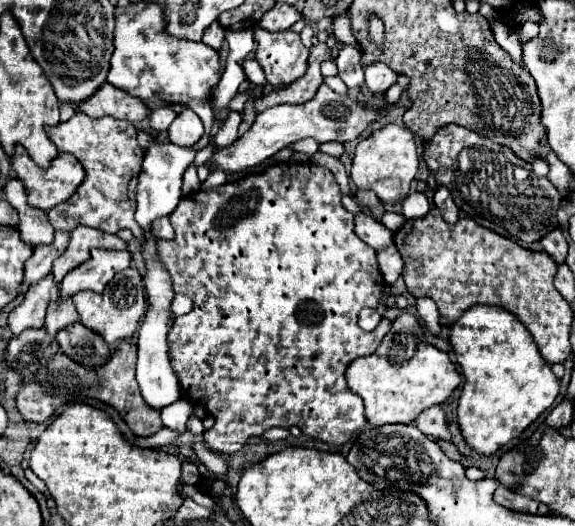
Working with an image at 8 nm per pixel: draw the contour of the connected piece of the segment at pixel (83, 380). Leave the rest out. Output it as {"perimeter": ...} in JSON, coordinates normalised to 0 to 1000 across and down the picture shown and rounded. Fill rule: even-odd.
{"perimeter":[[[223,648],[209,652],[205,663],[188,683],[188,690],[170,694],[170,698],[136,694],[118,675],[101,667],[83,686],[77,705],[70,705],[59,717],[38,721],[38,736],[35,736],[31,755],[28,755],[31,781],[42,793],[42,800],[49,800],[49,804],[77,804],[83,793],[90,793],[97,785],[104,766],[108,770],[118,766],[122,747],[132,747],[139,755],[170,759],[170,762],[198,774],[233,827],[240,827],[240,831],[268,827],[285,808],[282,808],[278,785],[268,785],[268,781],[254,778],[254,770],[247,766],[247,751],[240,747],[240,728],[237,728],[237,717],[233,717],[233,698],[237,698],[237,656],[230,656]]]}

